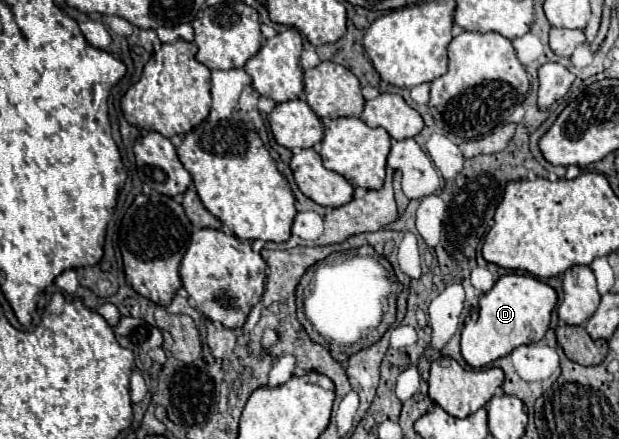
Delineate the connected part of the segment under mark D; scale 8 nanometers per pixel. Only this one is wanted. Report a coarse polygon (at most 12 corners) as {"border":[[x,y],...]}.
{"border":[[502,275],[462,329],[462,357],[480,369],[538,343],[556,291]]}

